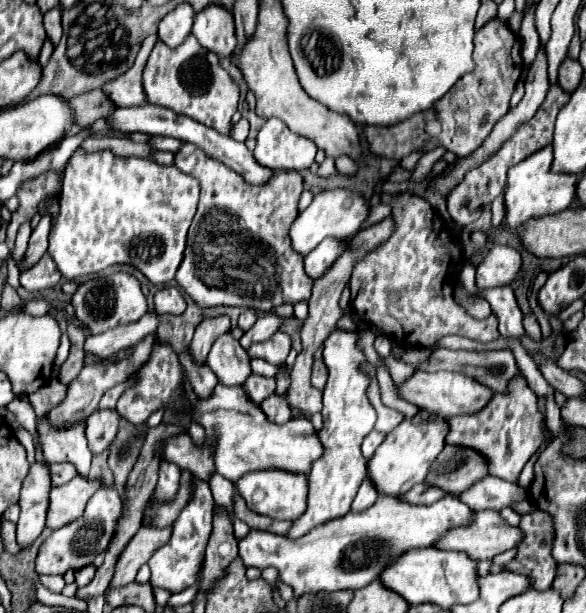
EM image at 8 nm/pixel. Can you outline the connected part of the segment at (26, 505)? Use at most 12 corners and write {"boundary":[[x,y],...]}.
{"boundary":[[34,462],[22,484],[16,542],[30,548],[44,530],[48,464]]}

